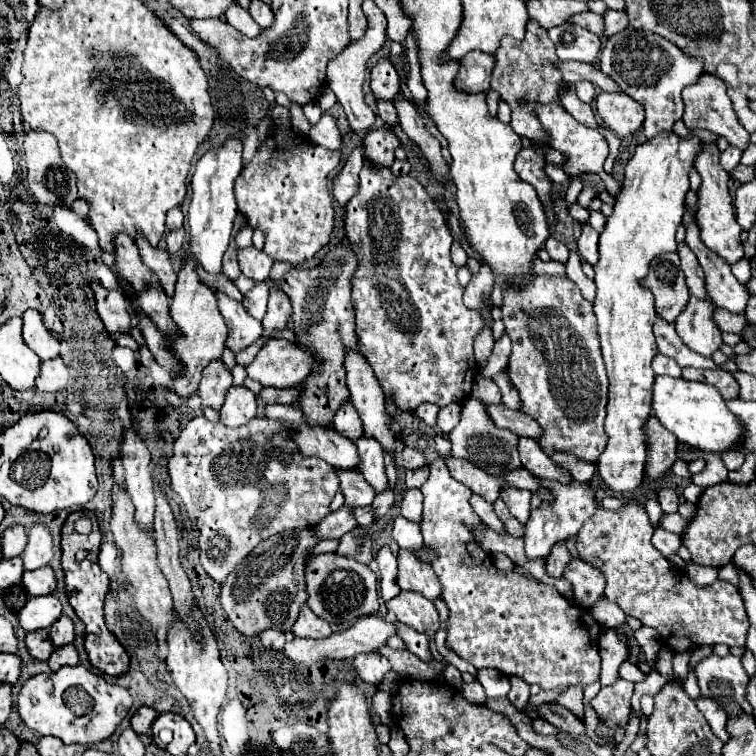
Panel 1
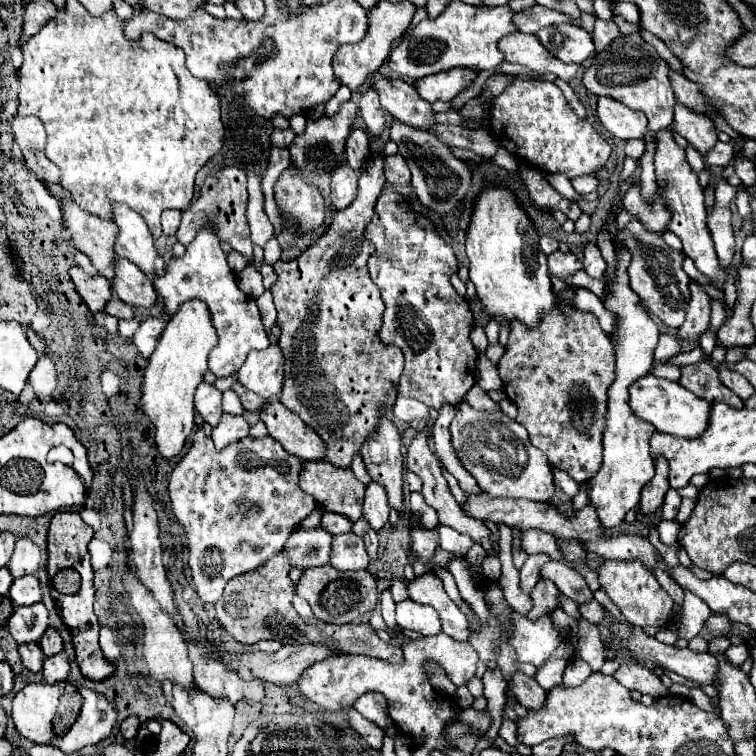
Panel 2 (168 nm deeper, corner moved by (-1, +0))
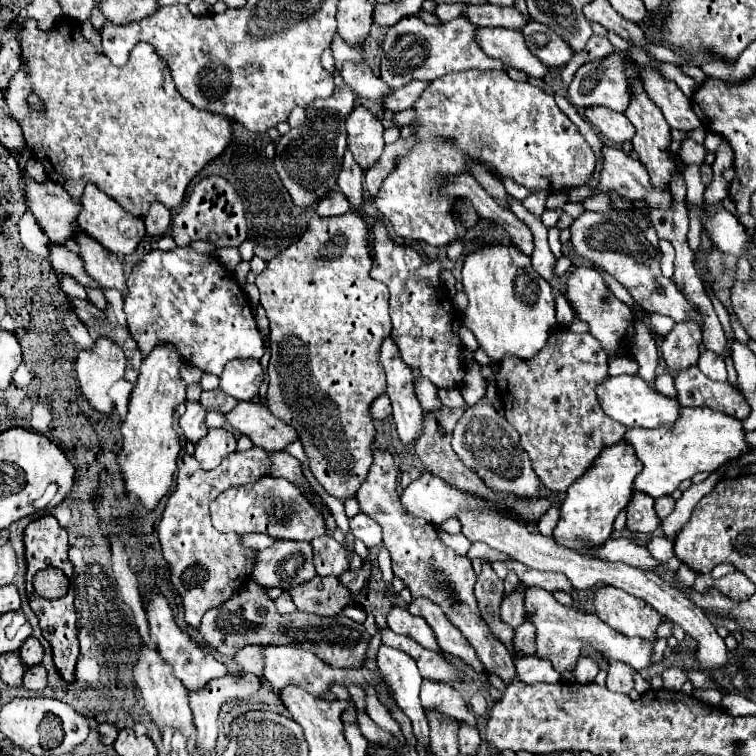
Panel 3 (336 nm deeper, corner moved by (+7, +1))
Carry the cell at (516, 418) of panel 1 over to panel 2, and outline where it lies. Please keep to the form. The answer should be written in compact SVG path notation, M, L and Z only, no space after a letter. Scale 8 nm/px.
M474 385L468 393L466 393L466 399L462 399L464 403L468 403L472 409L480 409L480 411L498 411L498 403L492 401L488 397L488 393L484 389L480 389L478 385Z

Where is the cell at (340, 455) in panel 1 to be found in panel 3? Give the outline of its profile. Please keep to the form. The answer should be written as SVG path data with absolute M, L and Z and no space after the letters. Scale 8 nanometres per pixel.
M265 373L264 382L259 390L258 402L246 400L238 402L238 406L226 414L226 422L236 428L238 432L250 436L254 446L262 446L268 452L280 452L290 442L298 440L298 434L292 426L276 418L268 406L262 404L262 399L267 396L268 375Z

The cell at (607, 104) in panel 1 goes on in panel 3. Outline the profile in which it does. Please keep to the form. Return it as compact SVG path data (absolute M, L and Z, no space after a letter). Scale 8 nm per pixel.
M588 106L586 108L586 120L606 138L624 144L626 140L632 140L636 130L630 124L630 120L624 114L618 114L604 106Z

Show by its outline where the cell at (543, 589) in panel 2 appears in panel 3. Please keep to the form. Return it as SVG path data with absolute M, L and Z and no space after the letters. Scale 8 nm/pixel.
M524 620L524 624L520 624L520 626L516 628L516 636L514 636L514 652L522 650L526 656L528 656L528 654L534 654L534 652L536 652L534 638L536 638L536 628L532 626L532 622Z

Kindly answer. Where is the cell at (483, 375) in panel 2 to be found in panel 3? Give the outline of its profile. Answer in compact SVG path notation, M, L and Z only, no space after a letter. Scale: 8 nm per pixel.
M488 384L486 396L464 410L462 418L458 420L454 432L452 432L452 448L458 454L458 458L474 470L482 482L496 490L496 492L508 492L514 494L516 498L528 498L536 500L540 498L540 478L534 472L534 466L526 454L526 450L520 446L520 436L518 432L506 422L506 418L498 416L494 410L494 402L498 400L496 386Z

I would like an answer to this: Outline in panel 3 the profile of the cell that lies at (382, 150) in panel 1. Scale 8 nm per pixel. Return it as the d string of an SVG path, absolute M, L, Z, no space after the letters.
M348 210L342 216L312 216L310 224L306 228L306 232L302 234L302 238L298 242L294 242L292 246L288 246L284 252L280 252L276 258L272 258L266 266L266 270L262 274L256 276L256 286L260 290L260 304L266 310L266 316L270 320L270 348L272 348L272 356L268 362L268 408L286 424L290 424L298 436L300 442L304 446L304 452L310 460L310 470L314 474L314 478L320 482L320 486L334 498L344 500L352 494L356 494L358 486L364 482L370 462L372 462L372 442L374 442L374 420L370 414L370 406L372 402L386 394L386 372L384 366L380 362L380 348L382 348L382 340L386 336L390 336L392 324L390 324L390 314L388 314L388 288L382 282L376 282L370 278L370 268L372 268L372 256L370 256L370 228L368 228L368 216L366 214L358 214L358 210Z

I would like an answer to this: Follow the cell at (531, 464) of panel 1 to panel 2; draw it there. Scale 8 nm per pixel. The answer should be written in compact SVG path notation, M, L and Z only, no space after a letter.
M554 469L554 483L568 495L568 497L574 497L578 493L578 483L568 475L568 473L562 473L558 469Z

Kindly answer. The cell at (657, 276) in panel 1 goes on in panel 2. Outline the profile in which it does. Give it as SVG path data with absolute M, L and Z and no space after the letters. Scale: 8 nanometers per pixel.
M622 203L612 209L612 213L608 215L608 221L604 223L604 229L610 233L614 247L618 247L618 243L622 243L622 247L626 247L626 251L630 251L632 261L628 267L628 277L630 277L630 289L642 299L644 307L656 315L658 319L662 319L668 327L680 327L684 323L684 315L686 315L686 307L690 301L690 277L684 273L682 269L682 261L686 259L684 251L674 251L670 249L662 237L654 235L652 231L646 231L642 227L642 223L638 223L638 219L630 219L630 223L626 223L626 229L618 229L618 215L624 211Z

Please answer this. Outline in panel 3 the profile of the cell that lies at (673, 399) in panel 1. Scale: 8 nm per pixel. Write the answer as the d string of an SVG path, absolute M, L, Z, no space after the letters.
M640 376L606 378L606 382L602 382L602 386L598 386L598 398L602 400L602 410L606 410L606 414L610 418L618 420L620 424L624 424L628 428L636 428L636 426L638 428L658 428L658 426L672 428L676 424L676 420L680 418L680 410L682 410L682 404L676 398L664 396L662 392L652 388Z

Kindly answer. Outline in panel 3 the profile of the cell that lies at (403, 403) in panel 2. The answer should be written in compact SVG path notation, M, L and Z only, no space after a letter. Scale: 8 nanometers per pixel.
M378 396L376 402L374 402L374 408L372 408L372 414L378 420L388 418L392 414L392 402L390 402L390 398L388 396Z

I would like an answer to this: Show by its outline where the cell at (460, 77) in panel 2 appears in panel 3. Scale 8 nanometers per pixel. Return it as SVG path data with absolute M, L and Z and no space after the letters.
M412 80L406 86L398 88L392 92L390 98L386 98L386 102L382 104L384 110L406 110L406 108L414 108L414 104L418 102L418 98L422 96L422 92L428 88L428 82L422 80Z

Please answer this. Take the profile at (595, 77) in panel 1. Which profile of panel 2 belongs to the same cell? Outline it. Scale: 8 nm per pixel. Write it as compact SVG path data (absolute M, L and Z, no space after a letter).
M510 33L498 41L498 49L504 53L506 61L520 63L538 75L550 73L558 79L570 81L580 69L580 65L574 65L574 63L566 65L566 63L554 59L554 55L550 55L542 47L542 43L538 41L536 35Z

